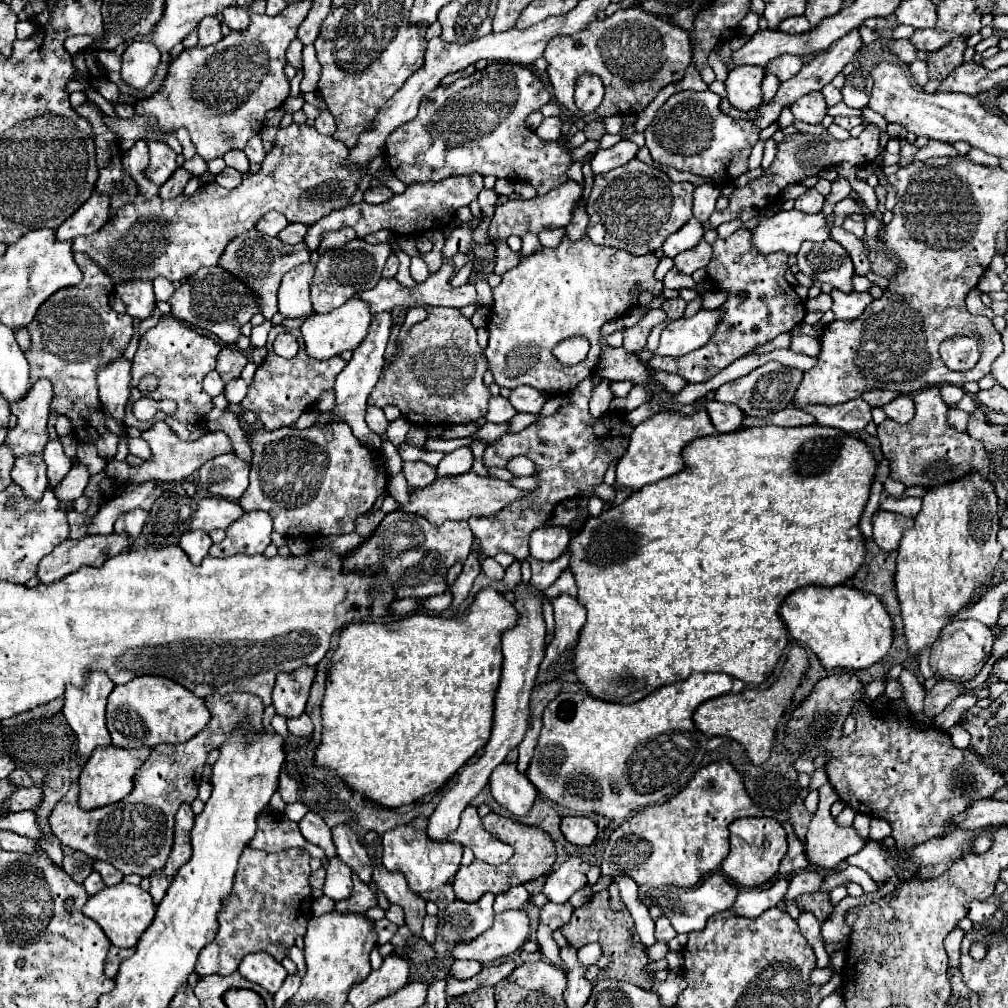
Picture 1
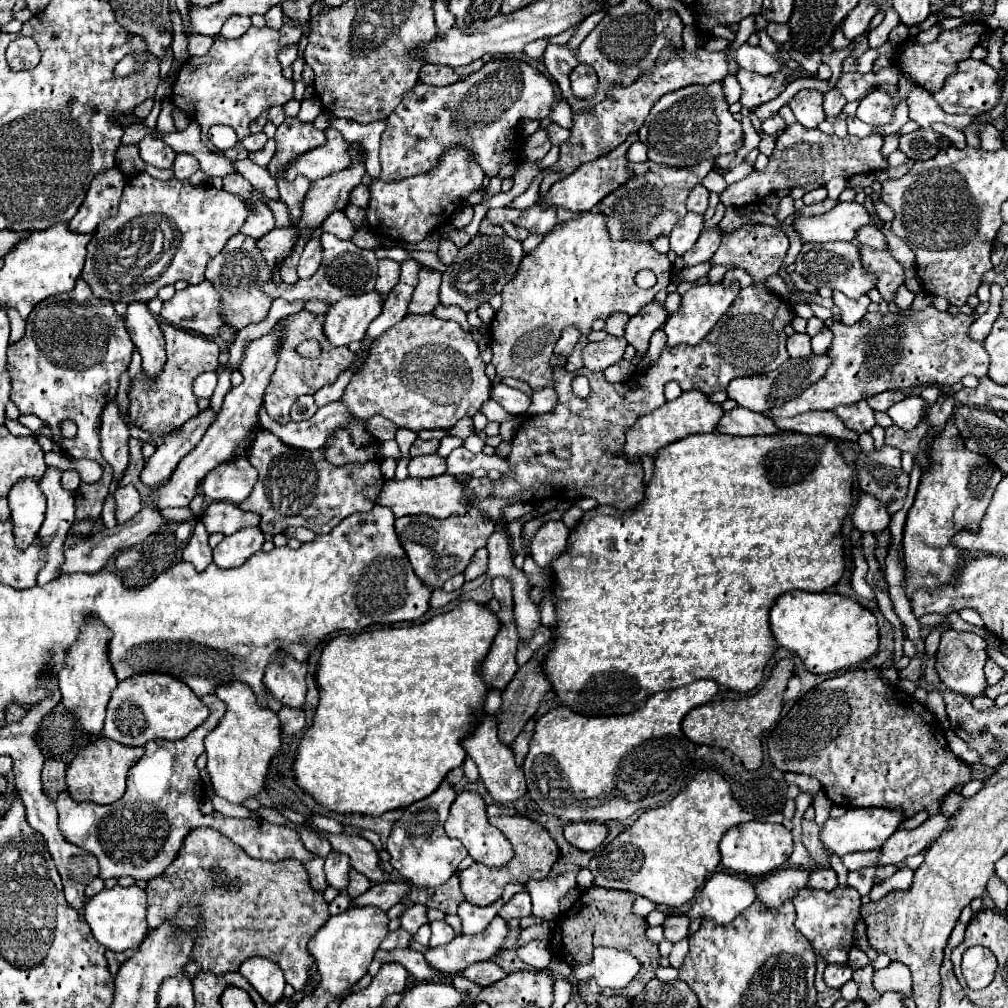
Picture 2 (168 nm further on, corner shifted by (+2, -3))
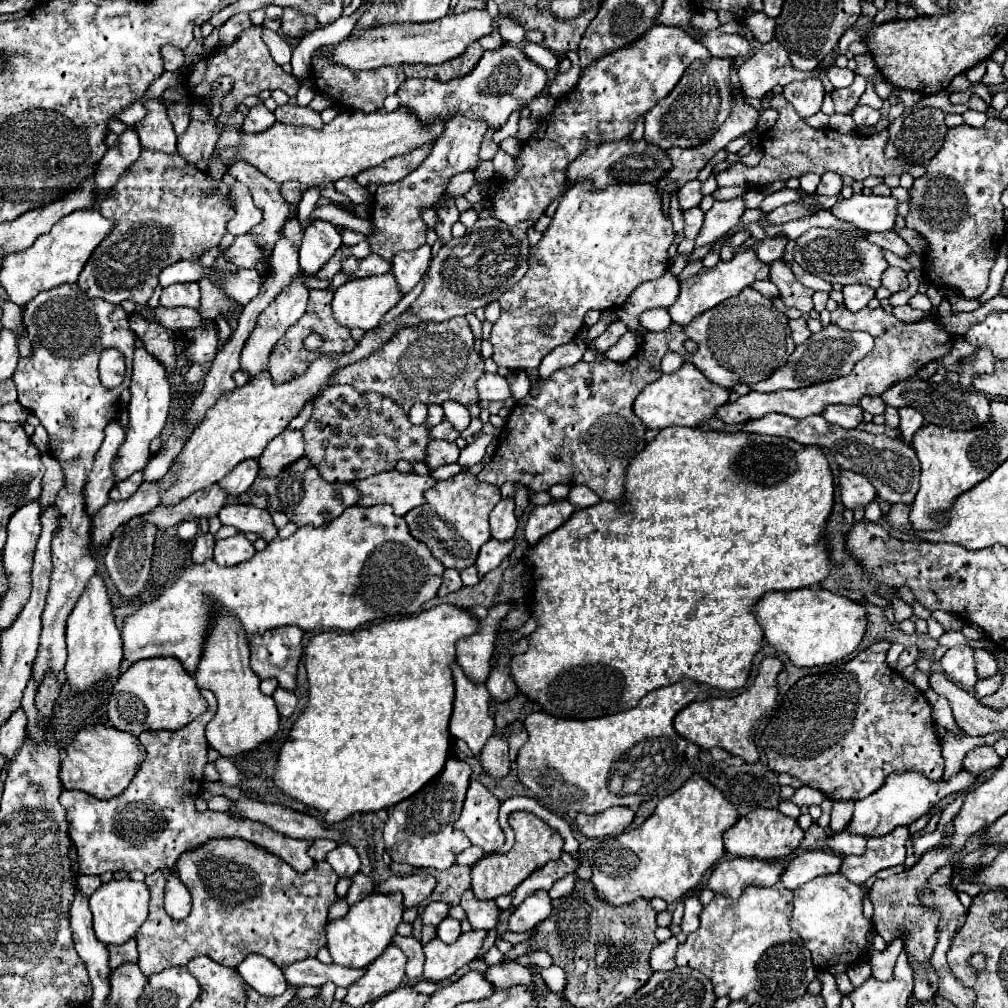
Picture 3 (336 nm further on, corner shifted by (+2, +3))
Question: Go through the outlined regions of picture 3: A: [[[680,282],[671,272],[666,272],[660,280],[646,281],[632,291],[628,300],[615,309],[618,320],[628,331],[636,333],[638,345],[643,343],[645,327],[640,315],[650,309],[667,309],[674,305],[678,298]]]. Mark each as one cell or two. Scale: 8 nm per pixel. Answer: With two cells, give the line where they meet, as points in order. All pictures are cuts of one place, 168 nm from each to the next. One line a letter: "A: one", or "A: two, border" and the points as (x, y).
A: one

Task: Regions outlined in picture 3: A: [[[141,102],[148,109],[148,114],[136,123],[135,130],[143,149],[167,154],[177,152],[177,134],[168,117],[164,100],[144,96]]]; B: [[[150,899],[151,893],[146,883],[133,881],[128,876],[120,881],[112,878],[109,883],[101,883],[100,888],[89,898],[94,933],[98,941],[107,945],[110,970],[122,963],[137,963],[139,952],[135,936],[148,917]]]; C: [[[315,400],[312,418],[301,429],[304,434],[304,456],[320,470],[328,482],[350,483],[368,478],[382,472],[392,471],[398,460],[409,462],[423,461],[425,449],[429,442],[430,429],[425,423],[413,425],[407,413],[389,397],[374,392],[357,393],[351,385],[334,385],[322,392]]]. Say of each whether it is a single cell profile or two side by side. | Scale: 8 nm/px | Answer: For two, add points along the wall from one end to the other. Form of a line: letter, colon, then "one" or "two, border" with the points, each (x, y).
A: one
B: two, border (134, 938), (130, 938), (121, 944), (109, 944), (107, 946)
C: one

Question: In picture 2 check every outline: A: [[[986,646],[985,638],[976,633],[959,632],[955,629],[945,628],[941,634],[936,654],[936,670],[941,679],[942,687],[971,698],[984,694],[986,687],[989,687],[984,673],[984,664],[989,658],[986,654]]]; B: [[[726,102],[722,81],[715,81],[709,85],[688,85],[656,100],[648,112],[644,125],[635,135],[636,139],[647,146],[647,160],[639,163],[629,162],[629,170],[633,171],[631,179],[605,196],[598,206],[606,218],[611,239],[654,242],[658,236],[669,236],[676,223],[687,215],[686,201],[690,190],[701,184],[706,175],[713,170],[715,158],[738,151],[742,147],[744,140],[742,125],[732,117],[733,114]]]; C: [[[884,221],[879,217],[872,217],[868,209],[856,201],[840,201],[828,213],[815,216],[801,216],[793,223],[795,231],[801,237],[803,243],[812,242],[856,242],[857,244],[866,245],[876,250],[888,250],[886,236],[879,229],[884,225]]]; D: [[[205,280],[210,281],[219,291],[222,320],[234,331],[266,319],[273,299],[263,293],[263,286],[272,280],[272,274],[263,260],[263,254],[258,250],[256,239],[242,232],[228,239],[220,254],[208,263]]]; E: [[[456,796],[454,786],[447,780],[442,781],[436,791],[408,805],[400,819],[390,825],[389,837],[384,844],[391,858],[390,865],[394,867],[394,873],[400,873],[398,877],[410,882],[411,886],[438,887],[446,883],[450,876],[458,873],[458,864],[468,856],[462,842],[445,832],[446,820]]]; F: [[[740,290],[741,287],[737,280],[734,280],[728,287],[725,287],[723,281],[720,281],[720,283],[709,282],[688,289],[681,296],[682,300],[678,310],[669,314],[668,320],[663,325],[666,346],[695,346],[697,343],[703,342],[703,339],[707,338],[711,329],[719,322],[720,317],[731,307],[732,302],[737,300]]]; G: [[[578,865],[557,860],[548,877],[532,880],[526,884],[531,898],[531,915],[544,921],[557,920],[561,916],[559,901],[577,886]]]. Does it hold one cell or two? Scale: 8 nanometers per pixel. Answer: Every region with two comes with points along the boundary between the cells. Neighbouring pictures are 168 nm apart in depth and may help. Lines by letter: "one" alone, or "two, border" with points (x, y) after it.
A: one
B: two, border (714, 158), (707, 158), (694, 165), (683, 167), (647, 160)
C: two, border (878, 229), (873, 225), (863, 226), (856, 233), (855, 241)
D: one
E: one
F: one
G: one

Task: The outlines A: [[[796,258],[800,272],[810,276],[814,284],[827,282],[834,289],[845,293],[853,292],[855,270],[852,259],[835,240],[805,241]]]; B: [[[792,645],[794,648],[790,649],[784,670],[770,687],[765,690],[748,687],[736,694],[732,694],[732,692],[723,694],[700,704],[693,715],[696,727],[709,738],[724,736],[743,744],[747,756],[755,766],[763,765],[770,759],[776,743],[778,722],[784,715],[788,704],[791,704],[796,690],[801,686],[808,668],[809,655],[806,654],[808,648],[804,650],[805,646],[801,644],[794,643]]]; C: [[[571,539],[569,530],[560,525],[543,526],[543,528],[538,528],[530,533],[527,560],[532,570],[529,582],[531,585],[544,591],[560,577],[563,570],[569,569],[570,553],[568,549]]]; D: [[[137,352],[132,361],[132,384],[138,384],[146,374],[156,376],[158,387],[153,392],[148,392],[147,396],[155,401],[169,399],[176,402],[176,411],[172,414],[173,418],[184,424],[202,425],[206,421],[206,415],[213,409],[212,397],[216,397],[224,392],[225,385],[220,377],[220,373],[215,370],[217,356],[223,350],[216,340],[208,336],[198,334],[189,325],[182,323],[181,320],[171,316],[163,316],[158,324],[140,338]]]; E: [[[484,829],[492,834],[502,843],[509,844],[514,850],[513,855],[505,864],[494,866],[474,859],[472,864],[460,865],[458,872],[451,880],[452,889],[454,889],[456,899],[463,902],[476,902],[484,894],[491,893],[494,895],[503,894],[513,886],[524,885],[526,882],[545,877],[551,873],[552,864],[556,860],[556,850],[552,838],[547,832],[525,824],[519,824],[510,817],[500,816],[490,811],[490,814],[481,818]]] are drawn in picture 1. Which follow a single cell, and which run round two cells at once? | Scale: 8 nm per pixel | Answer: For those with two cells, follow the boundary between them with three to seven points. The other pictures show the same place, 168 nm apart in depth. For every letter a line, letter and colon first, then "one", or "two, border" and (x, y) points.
A: one
B: one
C: two, border (567, 551), (549, 561), (536, 559), (528, 553)
D: two, border (214, 370), (211, 370), (202, 380), (203, 389), (211, 397)
E: one

